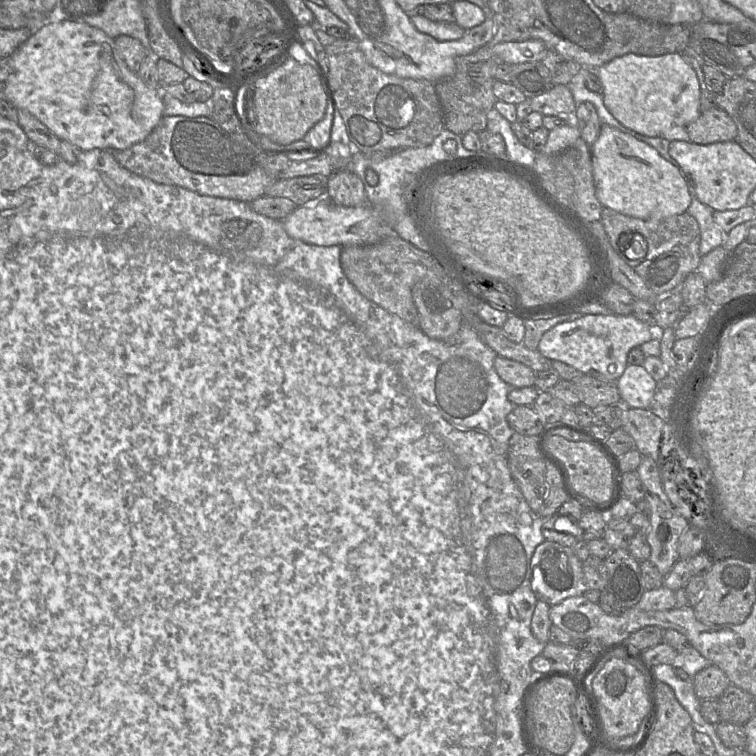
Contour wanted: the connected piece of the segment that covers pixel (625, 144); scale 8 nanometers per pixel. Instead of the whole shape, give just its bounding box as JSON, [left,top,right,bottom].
[590,124,691,221]

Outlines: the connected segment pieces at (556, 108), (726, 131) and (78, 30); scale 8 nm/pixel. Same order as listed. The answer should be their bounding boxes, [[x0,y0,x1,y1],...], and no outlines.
[[530,84,576,116],[687,107,737,145],[2,20,164,151]]

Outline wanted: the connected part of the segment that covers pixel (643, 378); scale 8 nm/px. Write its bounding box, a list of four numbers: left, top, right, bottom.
[616,365,657,409]

